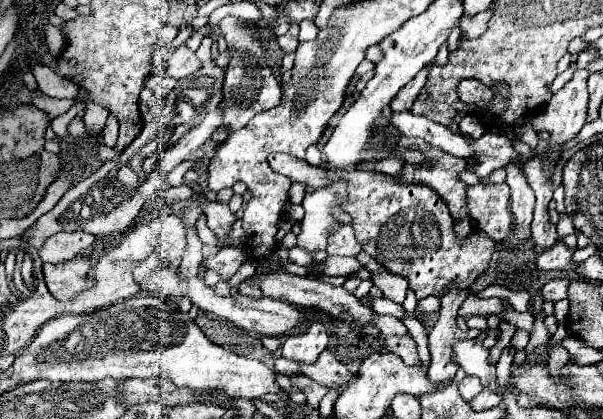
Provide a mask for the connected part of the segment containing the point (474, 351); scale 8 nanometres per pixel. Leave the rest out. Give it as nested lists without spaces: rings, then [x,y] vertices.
[[[463,340],[453,346],[453,354],[457,358],[457,364],[469,374],[477,376],[483,386],[491,388],[493,392],[503,392],[501,386],[495,382],[495,368],[487,362],[489,350],[483,348],[483,344],[473,340]]]

